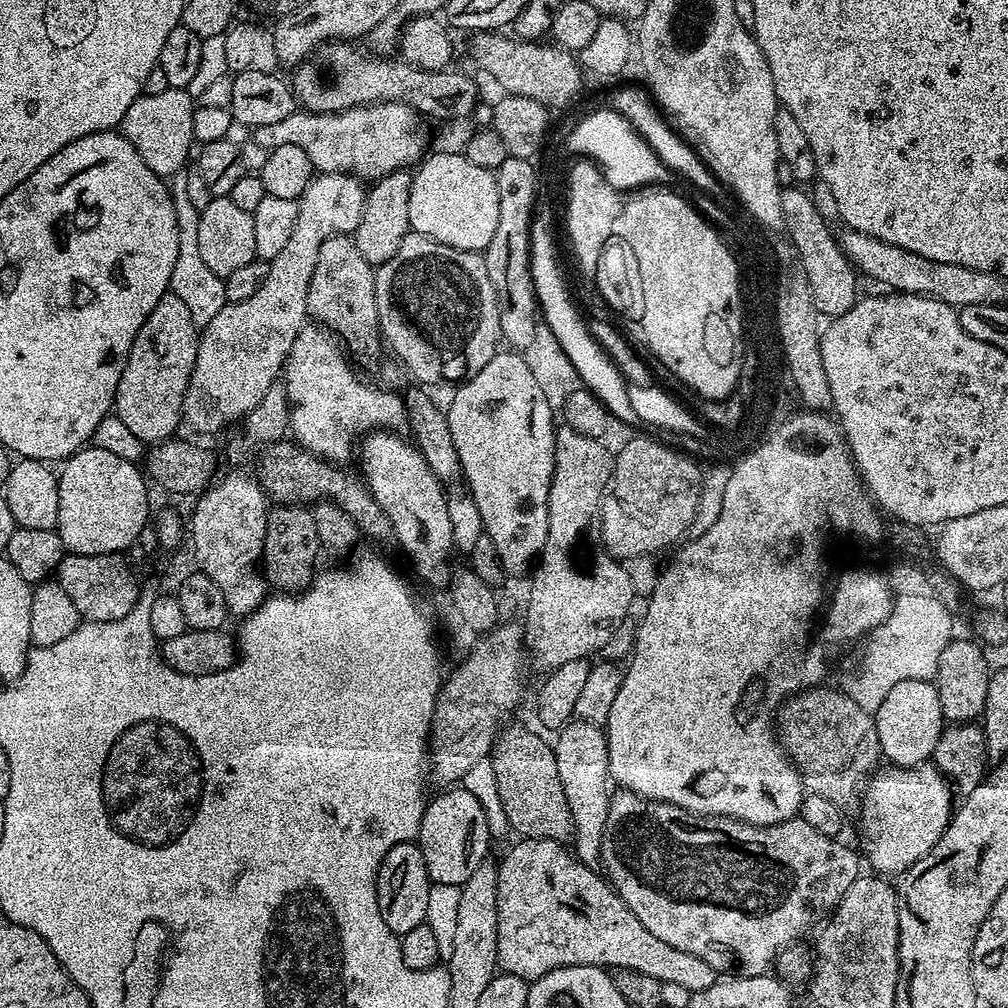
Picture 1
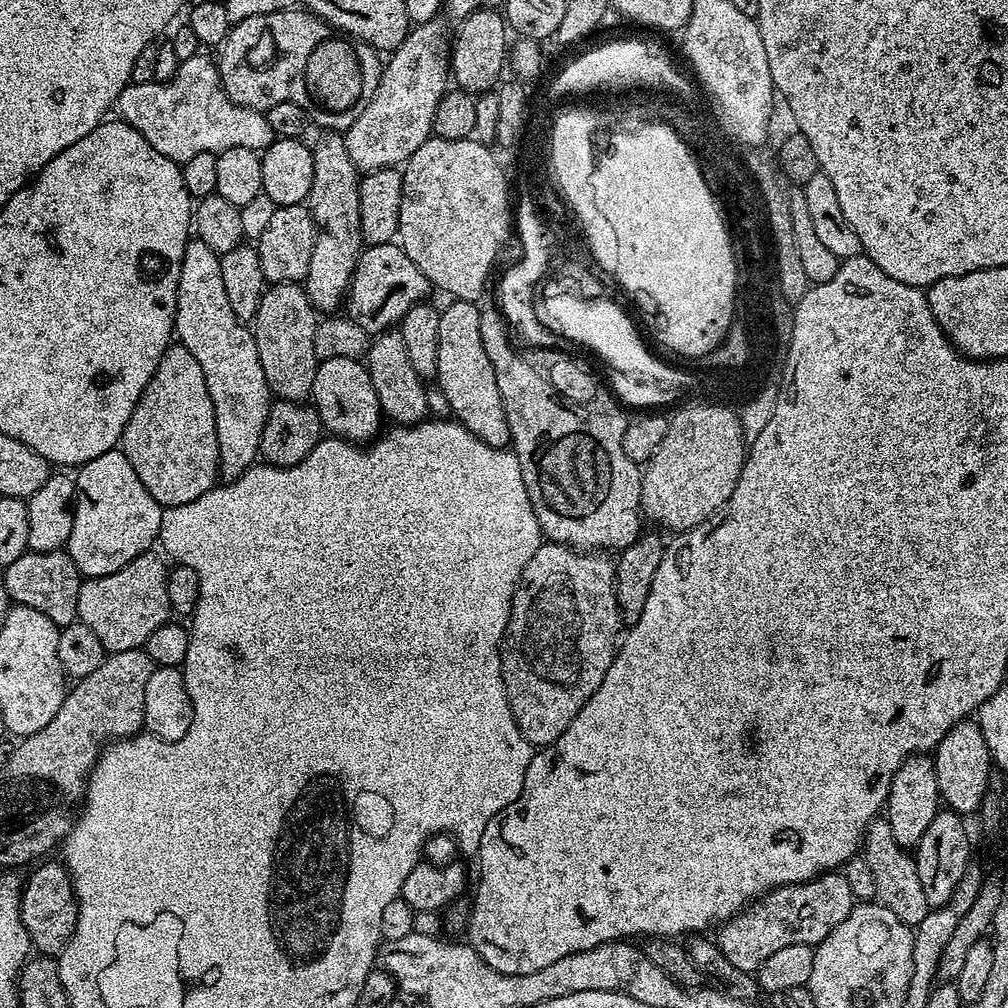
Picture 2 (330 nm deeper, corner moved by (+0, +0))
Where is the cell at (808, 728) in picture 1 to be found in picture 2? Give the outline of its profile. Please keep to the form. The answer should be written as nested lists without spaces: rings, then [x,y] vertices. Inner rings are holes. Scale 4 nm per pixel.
[[[887,819],[873,820],[864,831],[862,855],[866,862],[870,862],[870,871],[874,873],[876,900],[894,910],[894,914],[898,914],[902,922],[913,926],[920,924],[930,909],[926,893],[922,890],[922,882],[918,878],[918,866],[913,853],[894,842],[894,830],[890,830]]]

